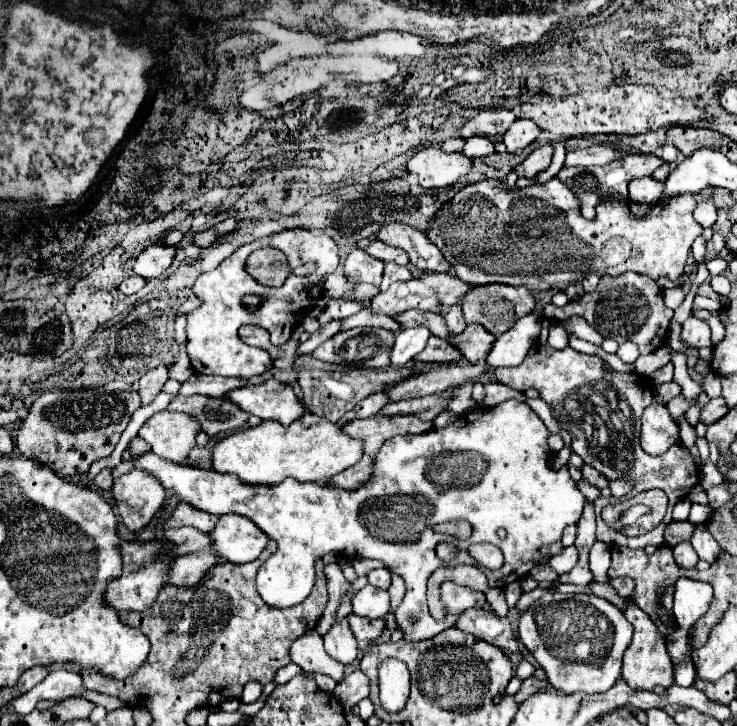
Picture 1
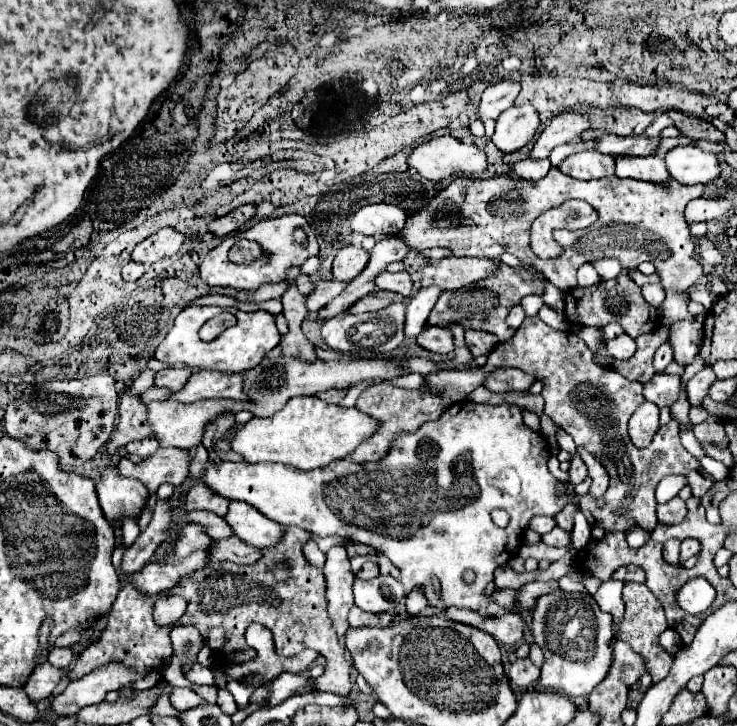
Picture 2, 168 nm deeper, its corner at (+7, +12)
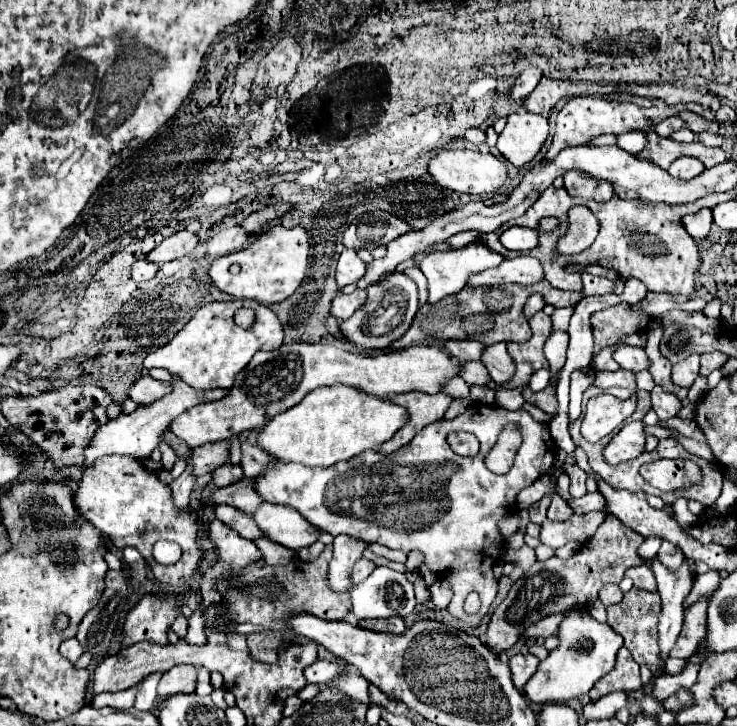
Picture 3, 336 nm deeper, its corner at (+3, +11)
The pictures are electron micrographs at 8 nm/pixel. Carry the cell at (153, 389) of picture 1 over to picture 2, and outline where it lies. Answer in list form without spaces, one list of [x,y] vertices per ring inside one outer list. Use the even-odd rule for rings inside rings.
[[[125,392],[119,404],[119,424],[111,442],[107,444],[107,454],[115,454],[117,448],[125,446],[127,442],[151,436],[153,432],[151,424],[147,424],[147,406],[139,400],[139,396],[131,396]]]

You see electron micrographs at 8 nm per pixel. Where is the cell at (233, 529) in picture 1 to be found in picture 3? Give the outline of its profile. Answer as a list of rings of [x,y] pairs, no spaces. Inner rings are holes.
[[[263,503],[255,511],[253,519],[267,539],[293,551],[315,543],[319,537],[319,529],[315,531],[313,525],[307,525],[295,509],[279,509],[279,505]]]

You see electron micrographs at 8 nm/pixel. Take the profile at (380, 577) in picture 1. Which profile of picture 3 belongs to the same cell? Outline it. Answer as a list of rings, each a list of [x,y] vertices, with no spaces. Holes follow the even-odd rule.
[[[359,559],[357,563],[355,563],[355,567],[353,567],[353,583],[361,583],[363,579],[367,579],[369,577],[369,573],[375,569],[375,565],[371,563],[371,561],[367,561],[367,559]]]

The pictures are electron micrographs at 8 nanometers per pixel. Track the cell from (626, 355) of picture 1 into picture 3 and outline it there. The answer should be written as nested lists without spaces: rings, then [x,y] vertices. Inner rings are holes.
[[[619,345],[613,351],[613,359],[621,365],[621,369],[627,369],[633,373],[649,367],[649,359],[647,359],[645,351],[641,347],[633,347],[633,345]]]

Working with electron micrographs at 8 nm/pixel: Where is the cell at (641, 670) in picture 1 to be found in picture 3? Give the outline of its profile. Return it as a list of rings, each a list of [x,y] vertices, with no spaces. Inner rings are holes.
[[[621,647],[617,653],[615,669],[611,673],[607,673],[607,677],[603,677],[603,681],[595,683],[595,689],[591,689],[589,697],[591,697],[591,701],[597,701],[611,691],[630,693],[641,687],[643,685],[641,685],[641,677],[639,677],[639,665],[631,659],[631,653],[625,647]]]

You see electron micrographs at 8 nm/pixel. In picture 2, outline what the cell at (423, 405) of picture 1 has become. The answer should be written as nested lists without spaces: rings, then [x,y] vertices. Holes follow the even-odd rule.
[[[527,316],[523,320],[523,324],[519,326],[519,330],[515,332],[515,336],[511,340],[501,342],[491,354],[489,354],[489,362],[483,368],[473,368],[473,370],[439,370],[435,374],[427,376],[427,384],[431,386],[431,390],[443,398],[449,398],[451,402],[459,402],[465,400],[469,396],[471,390],[475,390],[477,386],[485,384],[485,376],[489,376],[495,368],[519,368],[527,374],[533,374],[535,378],[539,378],[543,382],[543,398],[545,398],[545,406],[553,406],[553,414],[547,414],[557,426],[561,426],[567,434],[573,436],[577,446],[583,446],[587,452],[591,452],[607,470],[609,474],[609,488],[605,492],[605,496],[599,502],[579,502],[581,512],[585,514],[587,522],[591,526],[601,526],[605,530],[631,530],[633,526],[645,528],[645,530],[653,530],[657,526],[657,516],[655,516],[655,488],[661,482],[661,478],[665,478],[667,474],[681,474],[687,478],[687,484],[691,486],[691,494],[701,498],[703,492],[707,492],[711,488],[711,484],[715,484],[715,480],[701,470],[701,464],[695,456],[691,456],[679,440],[679,424],[671,419],[665,426],[661,426],[657,430],[657,438],[653,438],[653,442],[647,448],[635,448],[627,436],[627,422],[633,414],[633,398],[641,398],[643,400],[643,386],[639,382],[631,382],[625,376],[621,376],[619,372],[615,372],[613,368],[605,370],[601,366],[597,366],[591,358],[589,348],[585,346],[585,342],[575,336],[573,332],[557,332],[553,328],[549,328],[547,324],[541,322],[539,316]],[[571,340],[571,346],[569,346]],[[623,508],[623,514],[619,516],[617,510]]]

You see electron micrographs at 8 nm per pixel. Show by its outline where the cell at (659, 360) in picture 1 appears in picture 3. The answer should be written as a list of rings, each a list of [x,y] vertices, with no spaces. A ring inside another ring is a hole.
[[[689,355],[687,359],[679,361],[677,365],[673,365],[673,383],[681,385],[681,387],[691,387],[691,383],[695,381],[695,377],[699,375],[699,357],[701,355]]]

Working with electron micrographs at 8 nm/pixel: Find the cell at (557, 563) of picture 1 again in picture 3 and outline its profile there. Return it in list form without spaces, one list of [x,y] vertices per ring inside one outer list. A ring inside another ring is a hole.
[[[603,511],[597,513],[585,513],[585,515],[573,515],[567,521],[543,521],[541,523],[541,543],[549,545],[553,549],[563,547],[569,541],[583,543],[591,535],[595,535],[595,529],[603,523],[605,515]]]

